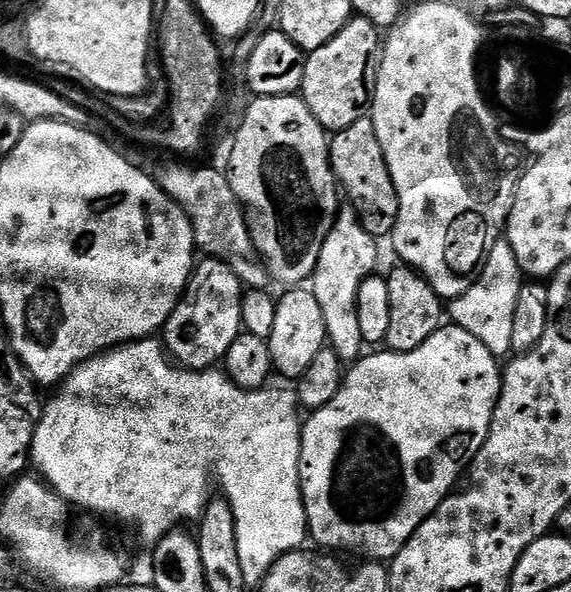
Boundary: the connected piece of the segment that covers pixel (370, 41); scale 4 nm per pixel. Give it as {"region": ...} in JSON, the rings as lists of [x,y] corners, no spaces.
{"region":[[[353,17],[333,41],[308,54],[301,97],[324,131],[349,129],[349,125],[361,121],[370,112],[382,53],[380,28],[368,19]]]}

